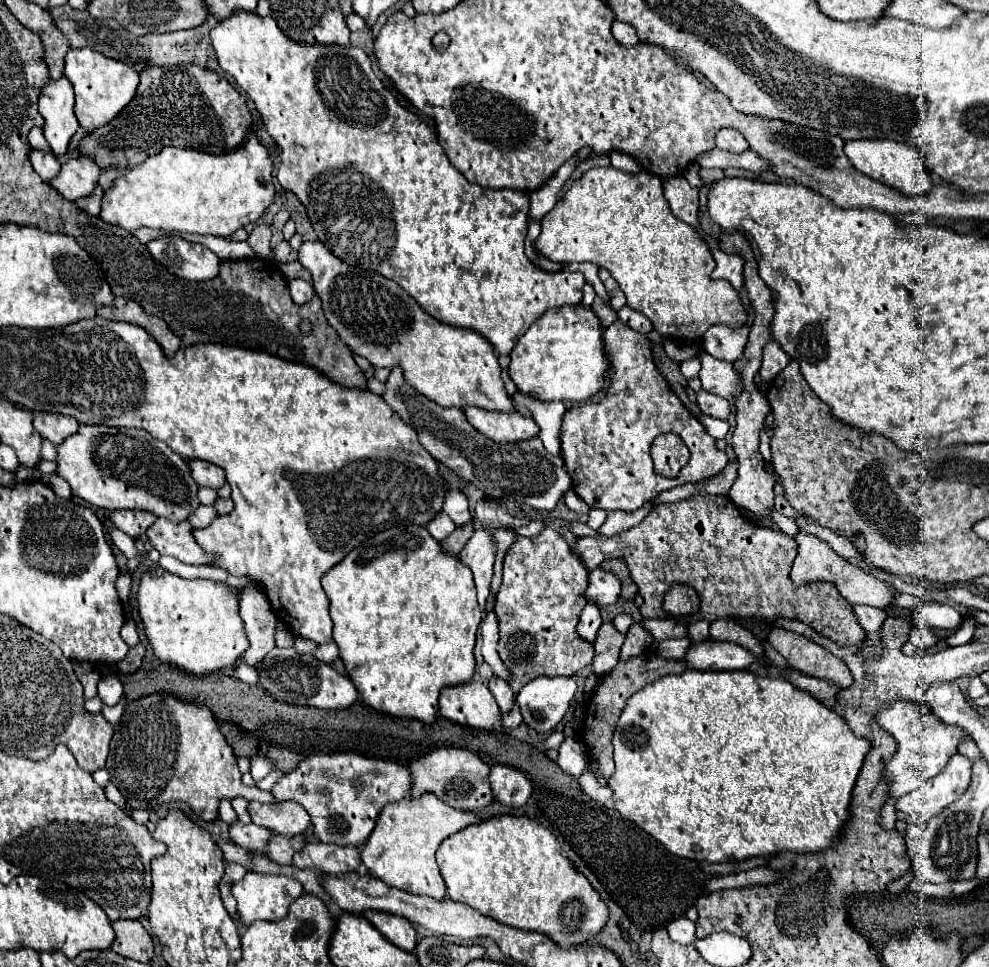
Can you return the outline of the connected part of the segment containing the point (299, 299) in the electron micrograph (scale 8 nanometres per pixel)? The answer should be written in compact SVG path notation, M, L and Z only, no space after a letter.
M291 279L289 281L289 293L291 293L291 299L295 305L303 305L307 301L313 299L313 287L309 281L303 281L303 279Z

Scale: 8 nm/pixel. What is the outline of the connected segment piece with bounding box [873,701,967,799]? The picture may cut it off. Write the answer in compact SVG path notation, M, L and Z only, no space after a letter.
M889 701L875 713L875 723L893 735L897 749L893 757L885 763L881 777L887 781L887 799L899 799L901 795L913 791L921 781L927 781L943 771L949 757L957 753L959 741L967 739L967 733L961 727L951 727L941 723L935 715L929 715L925 707L915 709L905 701Z

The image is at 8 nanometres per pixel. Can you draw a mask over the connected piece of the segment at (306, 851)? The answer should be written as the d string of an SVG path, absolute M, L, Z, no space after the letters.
M315 841L295 853L293 865L297 869L315 867L329 875L343 875L349 871L357 871L357 867L361 865L361 857L353 847L333 847Z

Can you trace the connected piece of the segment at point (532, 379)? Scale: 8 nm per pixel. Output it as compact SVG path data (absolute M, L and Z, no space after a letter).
M561 307L537 319L511 351L509 377L517 391L539 401L587 401L605 381L609 359L603 351L603 329L593 309Z

